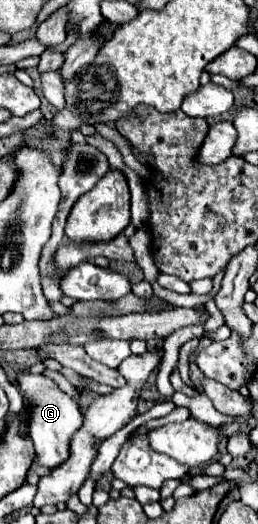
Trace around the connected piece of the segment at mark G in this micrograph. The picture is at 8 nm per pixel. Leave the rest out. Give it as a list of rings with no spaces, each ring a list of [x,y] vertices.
[[[22,370],[16,374],[16,384],[18,384],[22,400],[30,412],[28,414],[28,426],[30,426],[28,430],[30,430],[30,438],[36,448],[38,462],[52,470],[58,464],[62,464],[62,460],[66,460],[66,456],[70,454],[68,452],[70,436],[82,426],[82,412],[80,412],[78,404],[68,394],[64,394],[52,378],[48,378],[44,374],[30,374],[30,372]]]

